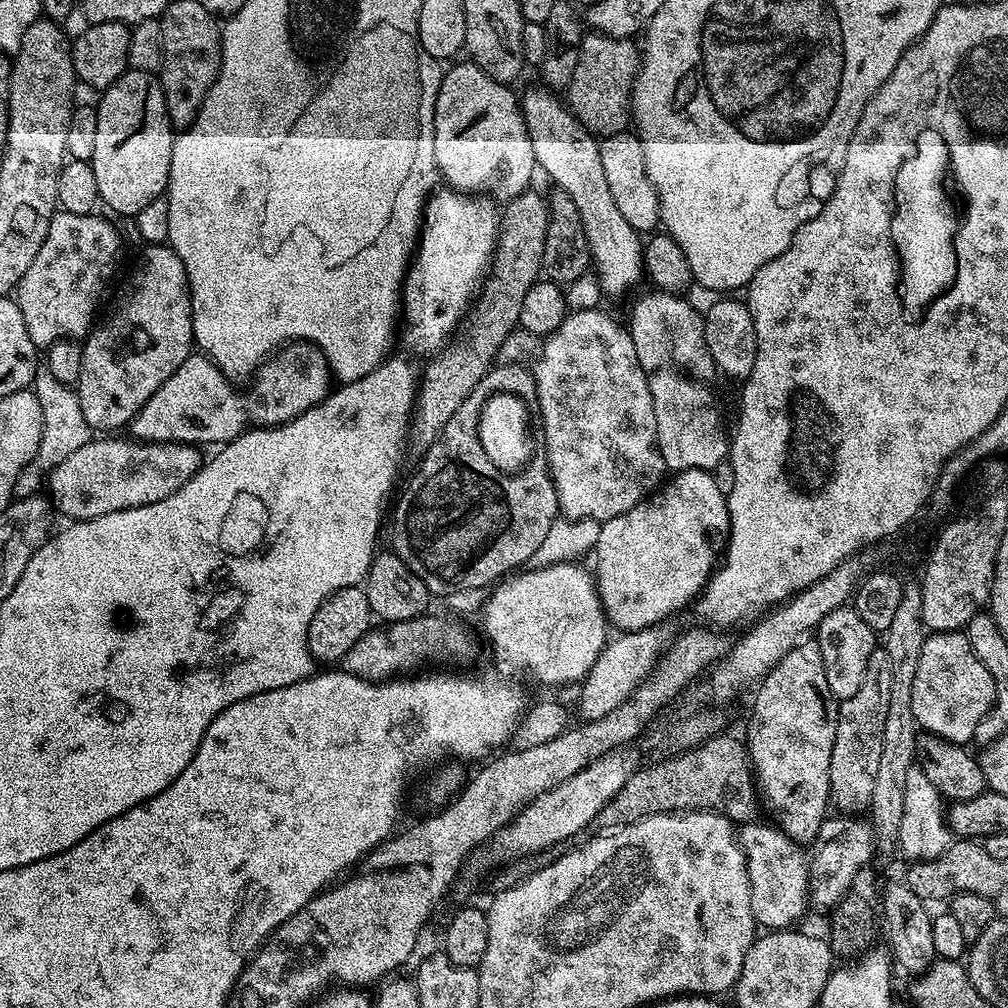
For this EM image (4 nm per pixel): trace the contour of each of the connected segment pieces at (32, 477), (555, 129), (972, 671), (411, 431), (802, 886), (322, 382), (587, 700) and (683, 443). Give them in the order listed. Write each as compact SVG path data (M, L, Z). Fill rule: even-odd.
M46 368L39 369L32 383L32 391L38 398L42 408L43 428L42 439L39 442L38 453L24 467L14 482L13 499L25 500L39 495L44 488L48 474L57 468L58 464L88 444L92 438L92 429L82 413L80 397L75 389L62 383Z
M539 86L540 88L528 88L522 95L519 97L520 108L524 111L524 121L526 122L526 130L530 134L530 146L534 150L534 158L536 159L537 165L549 176L550 179L556 183L555 187L559 191L570 194L570 198L574 198L574 206L578 206L578 215L582 217L582 228L586 230L586 242L590 246L590 254L592 255L592 268L599 274L600 289L603 292L605 297L609 296L624 296L636 283L641 279L645 279L645 267L644 267L644 247L642 243L641 233L636 231L634 226L630 226L630 222L626 222L626 217L620 213L618 210L618 205L614 203L614 194L610 194L610 185L606 183L606 174L602 171L602 154L600 153L600 140L597 137L593 136L587 128L584 128L580 124L580 120L575 114L573 114L572 109L568 107L567 103L563 99L560 100L555 91L547 86Z
M963 631L925 635L912 691L914 718L925 733L949 740L952 744L967 745L974 734L974 726L982 722L995 700L994 678L990 678L990 670L986 670L974 654Z
M525 190L503 205L500 236L496 239L496 255L486 287L479 293L470 319L454 342L427 361L428 369L422 372L418 384L412 423L408 425L408 442L413 449L427 450L438 439L446 422L450 422L450 414L454 414L454 410L466 402L474 386L492 368L502 342L506 342L511 332L517 331L526 290L530 290L530 286L541 279L542 250L546 250L548 201L545 193L532 191Z
M748 822L739 829L738 839L743 847L748 862L748 887L751 888L750 906L757 925L764 930L788 930L804 912L808 897L808 865L809 861L799 852L797 845L784 835L779 827L771 828L768 824L752 824Z
M293 342L261 364L251 384L252 389L239 396L228 377L207 355L190 355L161 388L154 390L146 406L138 410L130 425L131 435L146 444L223 446L248 431L251 424L275 428L306 414L306 410L328 399L334 377L321 348L307 342Z
M664 626L643 628L637 632L620 632L613 635L604 645L594 666L579 685L580 699L578 709L585 721L597 720L610 710L622 706L634 694L636 687L651 676L656 663L664 655L664 649L670 643L670 635Z
M649 291L633 302L626 327L650 386L656 441L665 469L673 473L695 468L712 472L723 460L725 463L729 459L730 432L724 429L724 416L712 385L718 369L708 349L704 317L701 309L684 301L683 295Z

